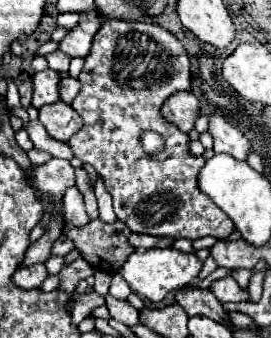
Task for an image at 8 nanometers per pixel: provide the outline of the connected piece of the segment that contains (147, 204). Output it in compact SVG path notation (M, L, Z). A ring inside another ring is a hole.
M121 19L107 21L93 37L89 57L85 57L83 71L77 79L81 81L81 91L71 107L83 117L83 127L71 137L69 145L75 157L79 157L83 163L93 165L97 175L105 181L105 189L113 197L117 219L129 225L129 229L135 233L157 237L187 237L193 241L205 235L213 235L217 239L229 237L235 231L233 221L227 217L227 213L217 209L217 205L213 205L213 201L209 201L209 197L205 197L197 185L197 173L203 169L205 159L195 157L189 151L189 135L167 123L159 111L163 101L169 99L173 93L191 91L191 63L183 43L161 25L131 23ZM115 75L125 75L127 81L119 83ZM145 131L155 131L163 137L165 145L169 147L167 159L159 161L157 157L151 157L143 151L141 135Z

